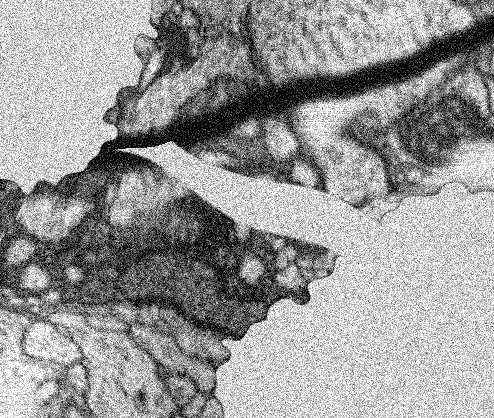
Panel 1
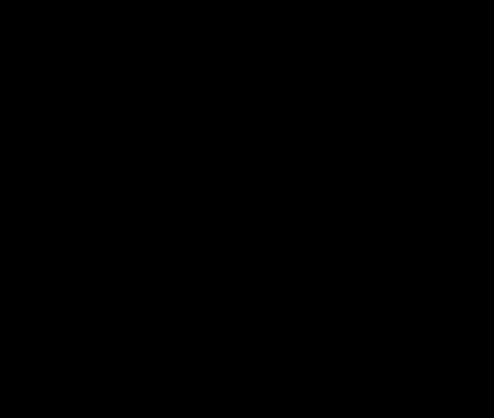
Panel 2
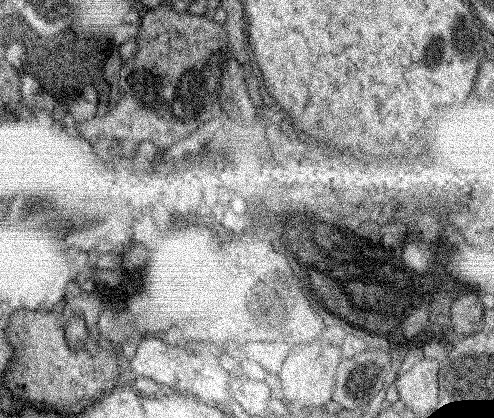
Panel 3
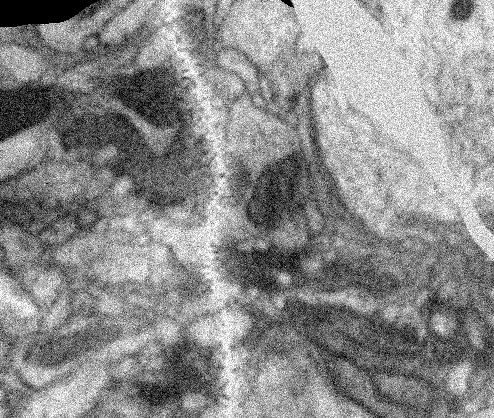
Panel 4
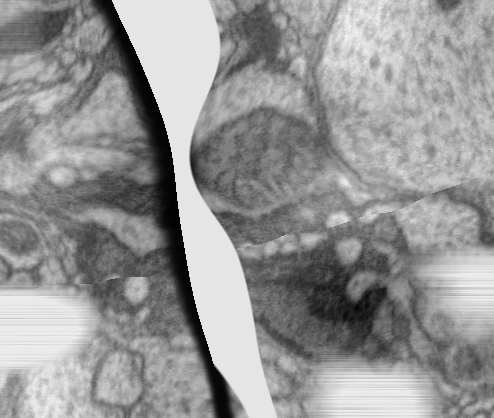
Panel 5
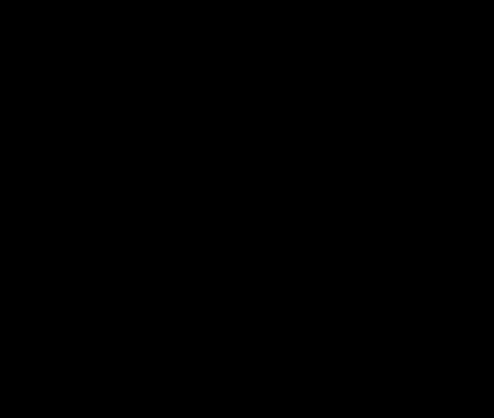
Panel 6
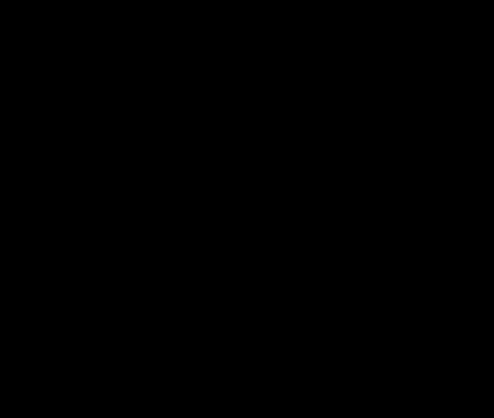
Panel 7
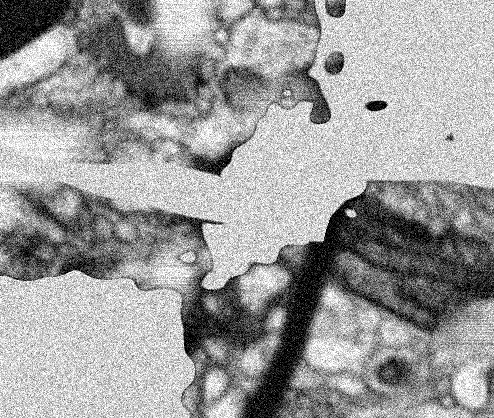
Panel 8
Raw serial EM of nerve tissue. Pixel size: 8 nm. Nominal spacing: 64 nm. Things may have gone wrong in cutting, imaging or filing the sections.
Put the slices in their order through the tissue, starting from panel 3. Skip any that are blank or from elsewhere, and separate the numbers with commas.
3, 4, 8, 1, 5

